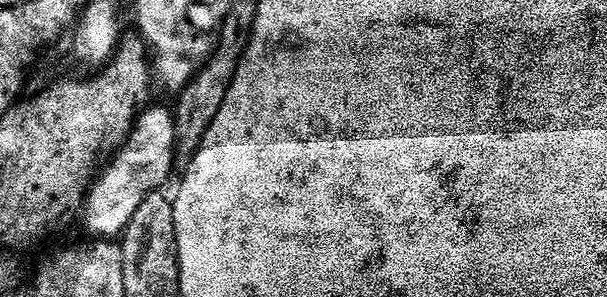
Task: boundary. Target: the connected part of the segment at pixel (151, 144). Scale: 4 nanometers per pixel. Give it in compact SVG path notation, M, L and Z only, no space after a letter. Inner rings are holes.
M151 107L141 110L137 115L128 138L107 160L108 168L106 163L98 178L89 186L82 204L82 212L84 211L84 223L93 231L93 236L119 236L128 226L130 217L134 217L134 209L138 209L138 205L150 191L161 190L165 186L163 183L167 181L168 174L174 171L176 125L173 112Z

